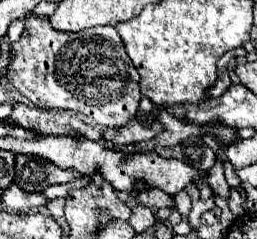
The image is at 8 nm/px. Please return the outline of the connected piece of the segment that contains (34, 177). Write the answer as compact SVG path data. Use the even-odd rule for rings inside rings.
M16 155L16 185L30 193L40 193L44 187L56 183L70 183L80 179L80 173L64 171L54 163L38 157L38 155Z

